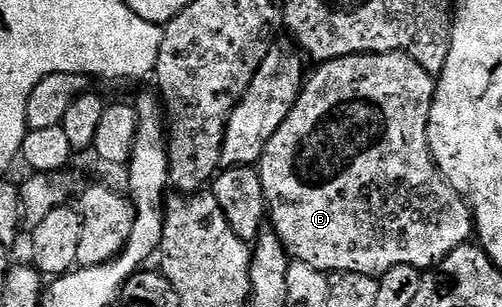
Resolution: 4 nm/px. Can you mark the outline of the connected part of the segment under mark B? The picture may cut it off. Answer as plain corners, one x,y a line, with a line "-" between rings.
403,53
386,55
347,55
341,59
331,59
329,63
319,64
317,71
307,76
303,89
300,90
294,109
290,109
290,117
278,125
278,133
270,137
270,145
262,153
258,170
264,201
270,212
270,223
284,241
289,256
297,263
305,263
325,273
358,273
379,277
386,269
394,269
394,265
414,265
421,269
431,269
439,265
454,249
465,246
468,238
474,235
474,216
468,200
464,199
444,180
436,163
432,160
432,150
428,144
428,122
432,102
436,100
436,79
418,61

